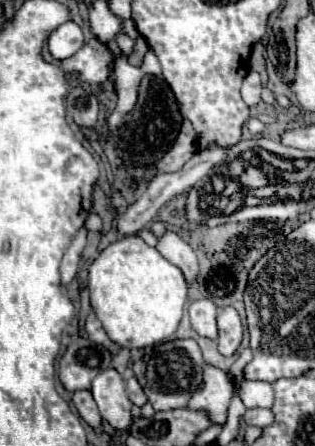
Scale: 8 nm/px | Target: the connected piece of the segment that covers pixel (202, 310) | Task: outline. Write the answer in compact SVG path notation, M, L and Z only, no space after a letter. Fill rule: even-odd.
M200 299L200 301L192 301L190 303L190 307L188 307L190 323L192 323L192 329L200 337L208 337L208 339L216 339L218 337L216 311L218 311L218 307L210 299Z

